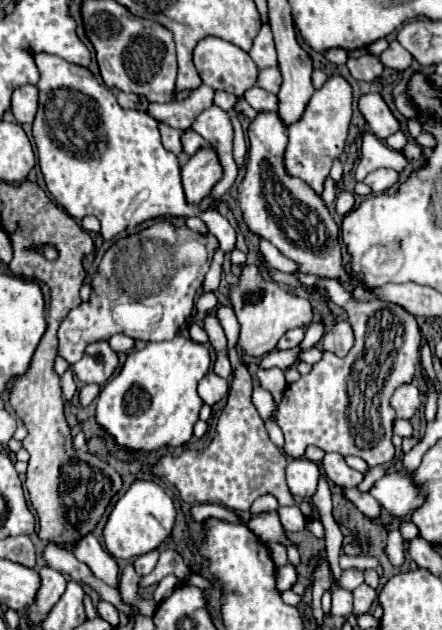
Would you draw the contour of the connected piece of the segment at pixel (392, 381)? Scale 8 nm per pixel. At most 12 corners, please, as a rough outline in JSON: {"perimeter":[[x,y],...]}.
{"perimeter":[[322,285],[354,329],[288,385],[284,453],[394,459],[392,393],[420,363],[416,319]]}

